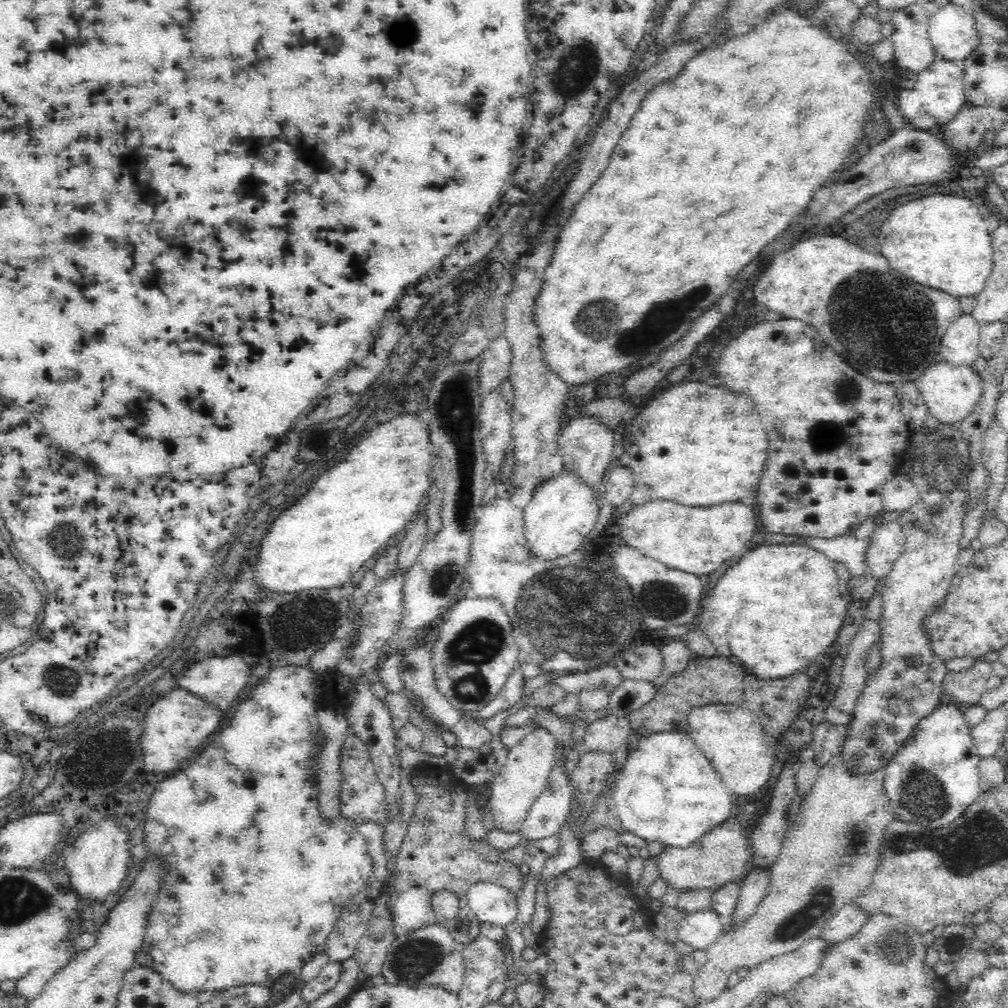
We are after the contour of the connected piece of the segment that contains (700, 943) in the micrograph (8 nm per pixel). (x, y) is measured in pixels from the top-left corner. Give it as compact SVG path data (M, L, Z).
M702 909L686 914L678 922L677 938L692 946L694 950L704 950L720 936L724 927L724 923L714 909Z

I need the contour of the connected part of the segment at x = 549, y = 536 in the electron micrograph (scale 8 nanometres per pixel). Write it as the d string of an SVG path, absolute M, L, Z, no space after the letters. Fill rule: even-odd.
M562 470L548 482L544 482L523 511L523 538L531 560L548 562L572 554L580 548L584 536L592 530L598 520L599 506L596 494Z

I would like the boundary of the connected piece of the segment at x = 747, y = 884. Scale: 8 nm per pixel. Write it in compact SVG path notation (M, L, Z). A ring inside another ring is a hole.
M756 867L742 878L744 882L742 882L742 886L740 887L738 904L736 910L734 910L734 914L732 914L731 921L745 919L755 912L758 903L766 894L769 877L768 869L758 869Z

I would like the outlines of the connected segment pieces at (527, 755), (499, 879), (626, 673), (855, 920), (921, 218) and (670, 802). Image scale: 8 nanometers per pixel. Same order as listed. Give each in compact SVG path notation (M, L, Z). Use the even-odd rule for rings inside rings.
M538 728L508 750L506 764L502 766L500 774L494 778L490 786L487 810L488 814L493 816L494 828L504 832L520 830L532 803L545 792L548 779L553 775L557 743L555 736L548 730Z
M426 762L418 763L411 771L411 784L415 788L417 799L406 834L403 834L402 842L394 856L399 876L396 877L392 891L389 892L388 906L395 933L397 936L405 935L427 924L440 924L441 920L432 914L430 896L433 891L452 890L458 896L460 910L455 920L445 923L445 927L451 931L454 941L462 947L479 935L481 926L466 901L467 890L470 886L478 882L492 882L509 889L518 898L526 884L526 876L520 872L520 867L511 864L506 859L488 862L472 848L473 840L466 833L466 820L468 820L466 806L468 806L470 787L460 779L456 779L456 792L454 792L454 798L450 798L450 794L446 796L444 792L444 788L448 788L448 776L450 776L448 770L442 770L442 776L438 776L442 784L438 782L436 786L430 784L428 772L430 772L430 766L426 766ZM434 792L440 792L442 796L436 796ZM460 922L468 926L468 932L460 932L462 928Z
M630 646L614 658L614 667L623 679L653 681L663 670L662 658L656 646Z
M848 903L826 922L821 937L830 944L850 940L860 932L869 915L862 907L858 907L856 903Z
M932 194L924 198L910 200L888 216L882 226L876 242L880 252L886 256L890 266L894 270L902 270L906 276L912 276L920 284L926 284L930 288L938 288L944 292L950 292L950 295L976 296L983 288L986 279L990 276L993 269L993 251L990 241L990 231L984 223L984 218L978 214L978 206L972 198L965 194Z
M660 732L642 738L620 768L611 798L613 812L624 825L624 830L647 842L660 842L665 847L678 848L697 844L696 840L710 832L712 826L716 826L720 820L726 820L732 806L730 794L724 790L704 754L696 748L692 738L679 732Z

